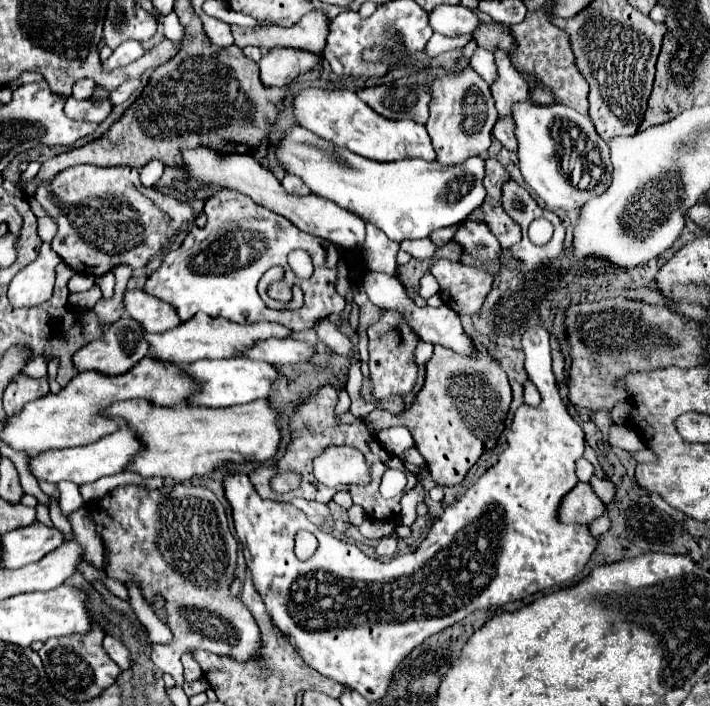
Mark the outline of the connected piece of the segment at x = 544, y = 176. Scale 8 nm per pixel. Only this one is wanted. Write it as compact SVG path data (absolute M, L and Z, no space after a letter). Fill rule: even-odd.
M519 101L511 107L511 117L515 121L515 137L517 137L517 143L519 143L519 163L521 163L521 173L525 177L525 183L547 203L547 207L551 211L555 209L581 209L583 203L595 195L601 195L605 189L587 189L587 191L581 191L581 189L575 189L573 185L569 185L569 181L565 181L565 175L561 171L561 163L557 161L557 143L551 135L551 127L555 125L557 119L569 119L573 123L577 123L577 127L581 129L581 133L585 133L601 151L601 161L607 169L607 185L611 181L611 159L609 159L609 145L597 135L591 119L587 115L581 115L577 113L575 109L571 107L565 107L565 105L539 105L535 101Z

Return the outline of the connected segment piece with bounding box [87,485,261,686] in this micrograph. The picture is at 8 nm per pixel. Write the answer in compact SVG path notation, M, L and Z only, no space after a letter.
M127 485L109 491L99 501L87 503L87 511L93 515L97 533L109 549L107 575L117 581L135 579L147 603L155 593L161 593L167 603L167 621L175 635L171 645L153 645L151 661L157 669L169 673L175 679L175 685L184 683L181 655L185 651L205 649L217 655L231 655L237 661L245 661L255 655L259 649L259 627L253 615L245 609L241 599L229 595L229 583L235 577L237 561L237 539L223 539L223 505L221 501L205 487L193 485L173 485L149 491L141 485Z

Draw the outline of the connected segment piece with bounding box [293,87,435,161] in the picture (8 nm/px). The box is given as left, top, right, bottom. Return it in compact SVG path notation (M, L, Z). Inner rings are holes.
M335 87L335 89L301 89L293 97L293 115L297 123L315 135L335 141L339 147L347 147L349 151L375 159L375 161L395 161L395 159L411 159L421 157L427 161L435 161L435 151L431 139L427 135L425 125L415 121L391 121L371 111L351 89Z

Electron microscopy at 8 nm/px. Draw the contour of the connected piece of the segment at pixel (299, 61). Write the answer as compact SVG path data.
M271 49L261 57L261 81L265 87L287 87L293 79L319 67L323 57L303 49Z

